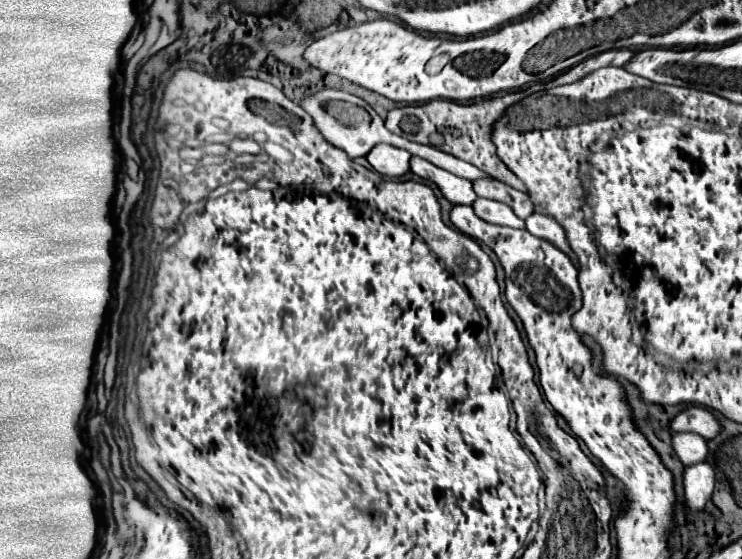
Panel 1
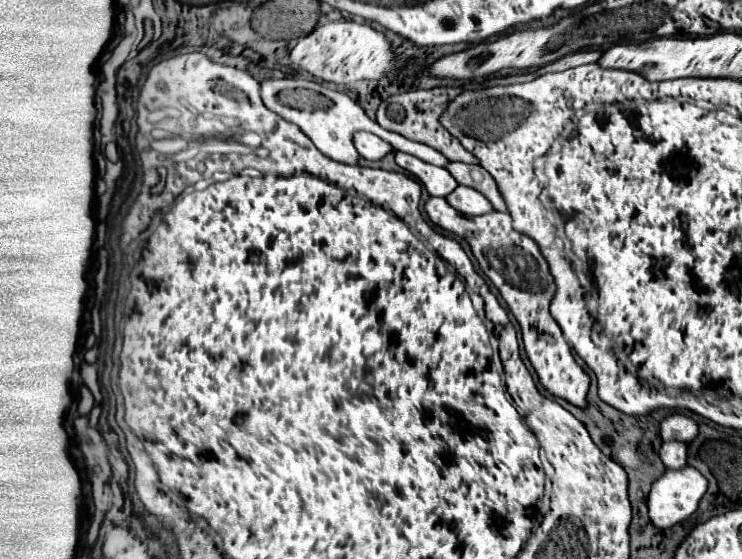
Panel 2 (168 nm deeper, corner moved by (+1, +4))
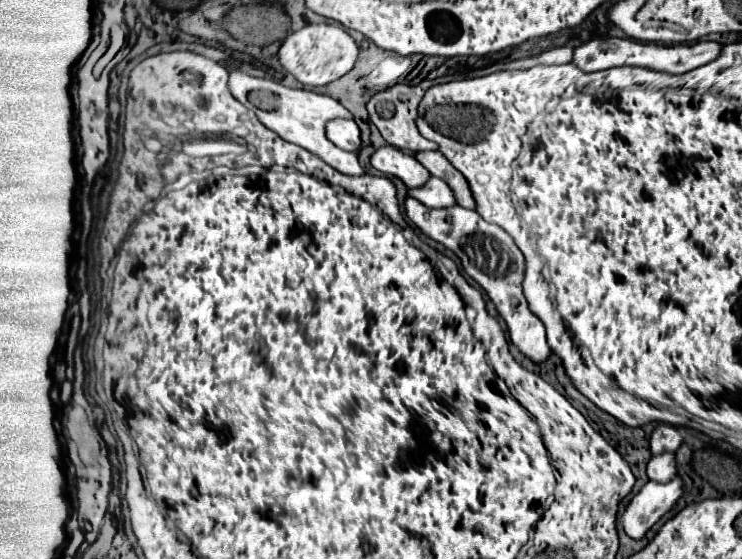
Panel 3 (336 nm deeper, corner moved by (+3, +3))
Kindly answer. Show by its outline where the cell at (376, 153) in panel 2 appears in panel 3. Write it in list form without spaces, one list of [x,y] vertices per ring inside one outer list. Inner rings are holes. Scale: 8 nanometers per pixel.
[[[331,120],[327,124],[327,138],[343,150],[361,150],[361,130],[353,120]]]

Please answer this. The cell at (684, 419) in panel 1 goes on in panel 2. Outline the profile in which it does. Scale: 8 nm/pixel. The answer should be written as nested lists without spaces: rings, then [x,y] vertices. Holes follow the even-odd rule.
[[[673,413],[669,415],[663,423],[661,423],[661,431],[659,431],[661,441],[683,441],[683,443],[691,443],[697,437],[697,423],[691,417],[685,417],[681,413]]]

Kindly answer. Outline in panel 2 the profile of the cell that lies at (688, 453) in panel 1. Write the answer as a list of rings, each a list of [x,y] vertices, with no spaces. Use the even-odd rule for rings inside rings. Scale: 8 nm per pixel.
[[[681,441],[663,443],[659,457],[667,469],[683,469],[687,465],[687,445]]]

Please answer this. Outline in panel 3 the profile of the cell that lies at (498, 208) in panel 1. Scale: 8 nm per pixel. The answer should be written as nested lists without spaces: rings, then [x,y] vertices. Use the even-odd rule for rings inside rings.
[[[431,178],[423,188],[413,188],[409,190],[409,196],[417,198],[429,208],[445,208],[445,206],[455,206],[457,200],[453,198],[453,190],[445,186],[439,178]]]

